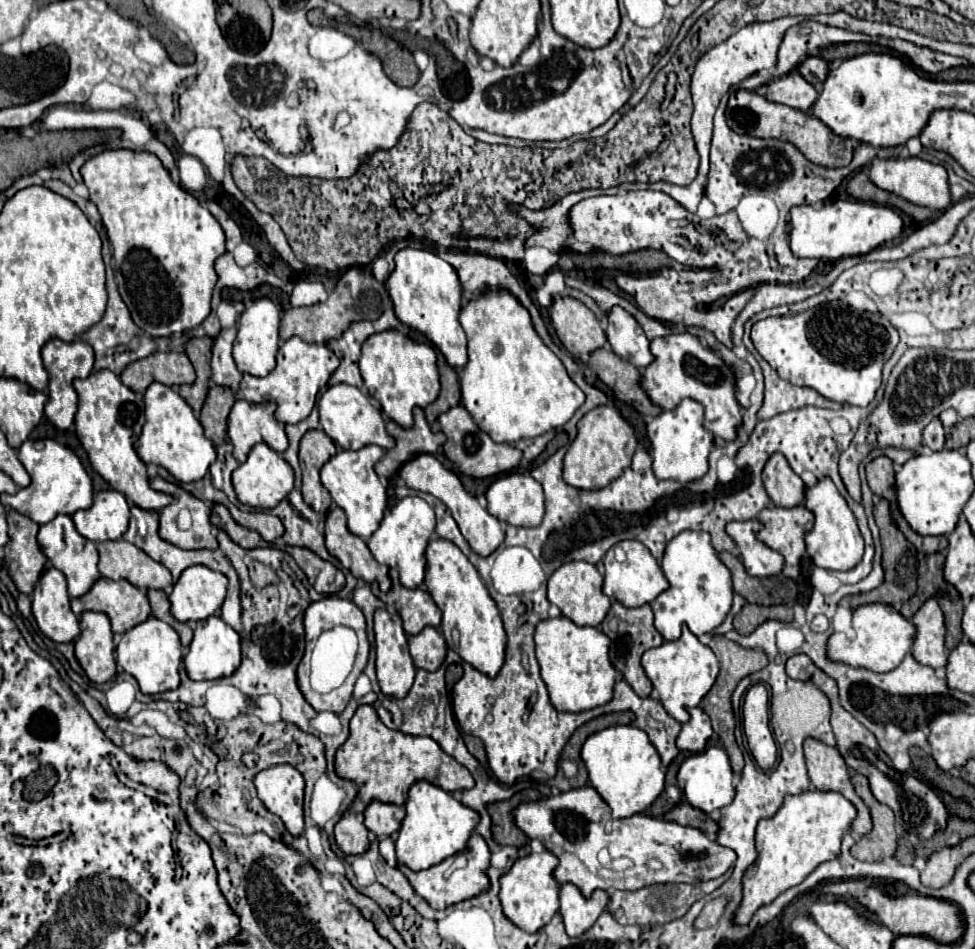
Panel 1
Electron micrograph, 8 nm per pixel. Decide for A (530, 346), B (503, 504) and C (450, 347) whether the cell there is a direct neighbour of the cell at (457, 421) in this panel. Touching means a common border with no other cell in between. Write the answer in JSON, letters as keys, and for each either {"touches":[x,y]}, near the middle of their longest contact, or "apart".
{"A":{"touches":[482,429]},"B":{"touches":[505,473]},"C":"apart"}

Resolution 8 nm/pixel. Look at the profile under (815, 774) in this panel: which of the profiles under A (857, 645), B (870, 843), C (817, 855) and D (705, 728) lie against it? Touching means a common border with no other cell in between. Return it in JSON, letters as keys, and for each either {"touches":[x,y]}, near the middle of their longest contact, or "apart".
{"A":"apart","B":{"touches":[857,793]},"C":{"touches":[828,791]},"D":"apart"}

